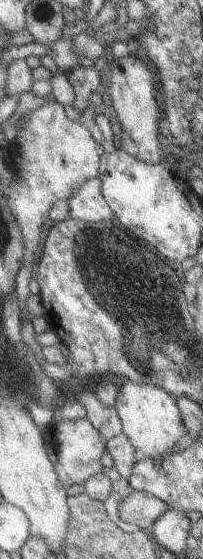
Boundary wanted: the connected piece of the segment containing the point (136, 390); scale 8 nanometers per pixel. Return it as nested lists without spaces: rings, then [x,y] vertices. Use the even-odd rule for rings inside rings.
[[[124,380],[114,409],[122,421],[123,433],[130,439],[139,456],[148,457],[157,463],[175,454],[172,447],[187,431],[177,396],[156,385]]]

